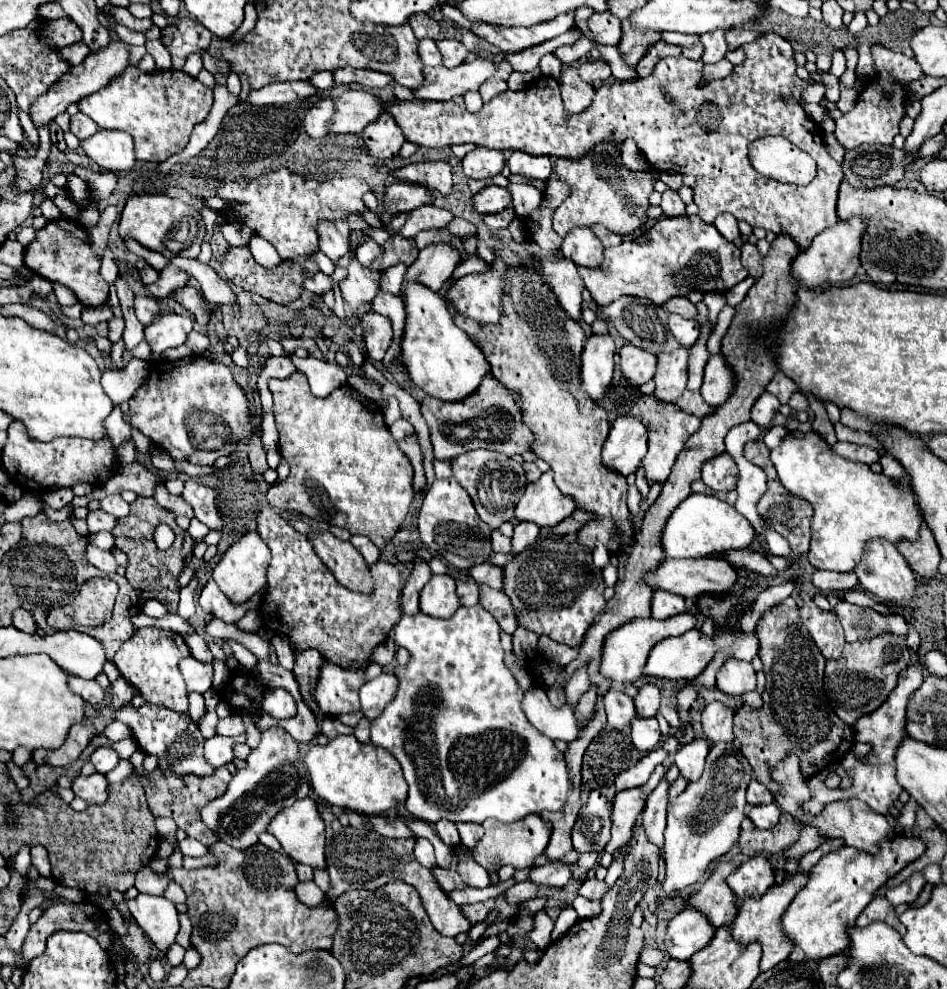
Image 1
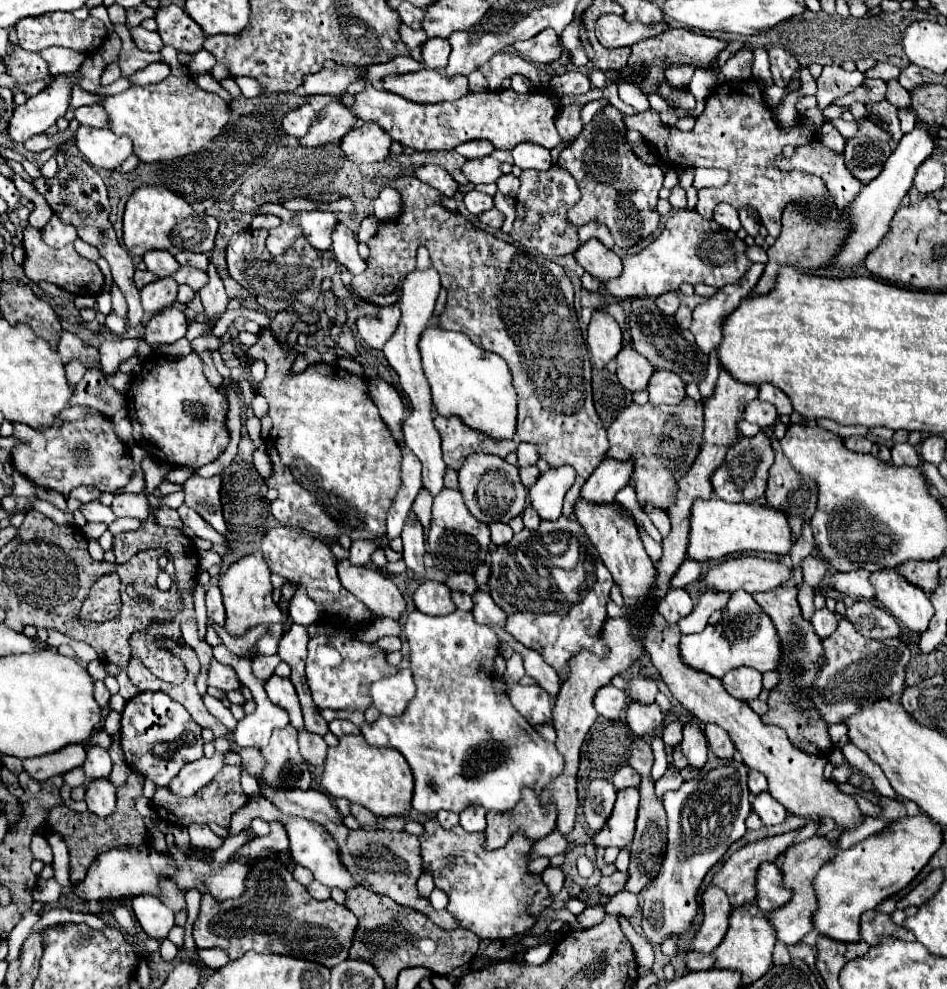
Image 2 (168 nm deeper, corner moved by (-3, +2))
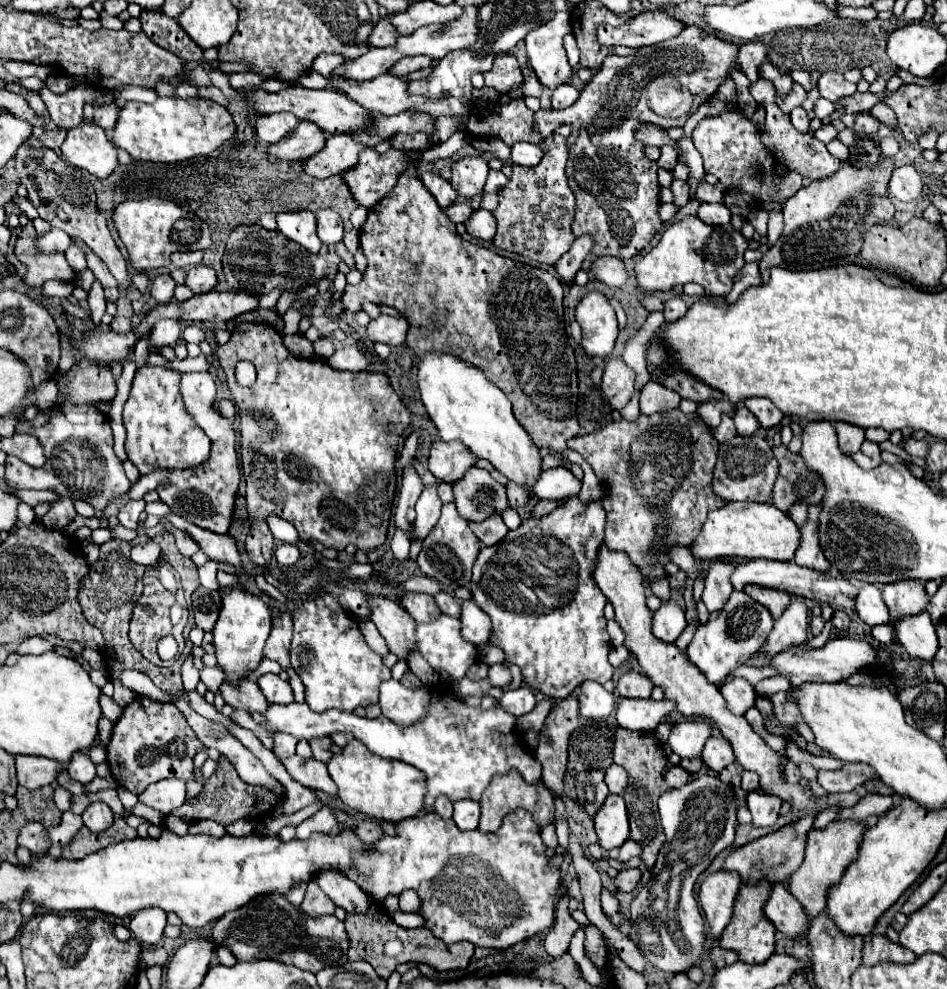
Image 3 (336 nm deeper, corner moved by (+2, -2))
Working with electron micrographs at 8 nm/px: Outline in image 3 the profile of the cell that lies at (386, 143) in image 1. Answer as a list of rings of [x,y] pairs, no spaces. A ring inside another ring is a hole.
[[[331,135],[325,139],[325,147],[303,161],[303,171],[317,179],[327,179],[331,175],[339,175],[357,163],[357,153],[365,145],[357,143],[351,135]]]

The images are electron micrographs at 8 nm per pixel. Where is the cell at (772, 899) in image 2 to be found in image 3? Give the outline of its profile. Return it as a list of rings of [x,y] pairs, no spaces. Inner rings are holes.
[[[777,883],[771,891],[771,897],[765,905],[765,915],[785,937],[805,937],[809,927],[809,917],[805,915],[801,903],[785,889],[783,883]]]

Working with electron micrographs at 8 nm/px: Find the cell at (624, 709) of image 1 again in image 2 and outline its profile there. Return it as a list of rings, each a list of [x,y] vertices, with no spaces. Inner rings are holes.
[[[614,685],[602,687],[594,697],[596,711],[606,719],[618,719],[620,713],[628,705],[628,695],[622,689],[616,689]]]

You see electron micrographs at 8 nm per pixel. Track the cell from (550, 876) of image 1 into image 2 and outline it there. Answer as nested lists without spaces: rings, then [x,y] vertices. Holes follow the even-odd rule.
[[[636,787],[620,789],[612,817],[608,819],[606,827],[594,837],[594,845],[604,847],[604,849],[606,847],[628,847],[634,839],[638,803],[640,803],[640,793]]]

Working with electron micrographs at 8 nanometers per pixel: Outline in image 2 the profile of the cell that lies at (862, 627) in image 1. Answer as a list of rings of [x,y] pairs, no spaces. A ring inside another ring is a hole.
[[[856,601],[852,607],[846,609],[846,619],[854,625],[858,633],[868,639],[886,639],[902,635],[898,621],[872,601]]]

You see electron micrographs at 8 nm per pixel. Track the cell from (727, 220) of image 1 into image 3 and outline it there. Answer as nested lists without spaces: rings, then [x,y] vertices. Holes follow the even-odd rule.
[[[703,203],[697,209],[697,217],[707,225],[727,225],[731,211],[723,203]]]

